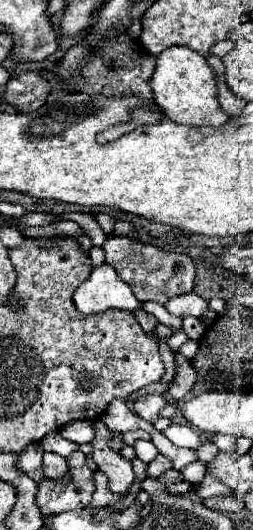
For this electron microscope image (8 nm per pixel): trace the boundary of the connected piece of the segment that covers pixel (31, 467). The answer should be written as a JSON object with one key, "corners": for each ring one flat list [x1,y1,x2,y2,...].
{"corners":[[37,442,37,444,33,444,31,448,25,448,25,450,19,454,17,466,19,466,29,478,33,478,35,482,41,482,41,478,43,478,43,468,41,468,43,452,45,452,45,450,43,450,41,444]]}

